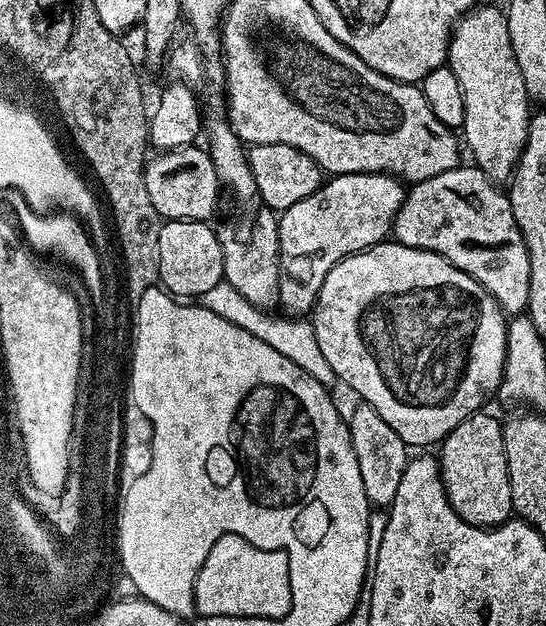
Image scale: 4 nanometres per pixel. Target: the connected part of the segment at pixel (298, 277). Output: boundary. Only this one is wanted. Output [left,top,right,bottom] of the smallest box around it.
[278,173,405,315]

